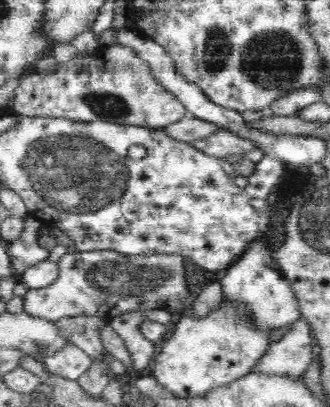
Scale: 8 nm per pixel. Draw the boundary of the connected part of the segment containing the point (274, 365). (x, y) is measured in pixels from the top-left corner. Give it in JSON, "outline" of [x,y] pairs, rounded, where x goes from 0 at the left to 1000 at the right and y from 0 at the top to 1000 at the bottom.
{"outline":[[[909,781],[839,838],[821,840],[815,860],[758,919],[836,919],[912,929],[948,887],[939,794]]]}

